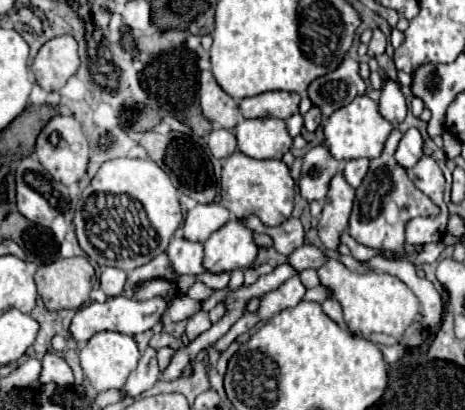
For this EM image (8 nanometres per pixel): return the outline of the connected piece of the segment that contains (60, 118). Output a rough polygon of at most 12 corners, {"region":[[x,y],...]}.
{"region":[[71,114],[37,136],[39,162],[67,186],[87,172],[89,144]]}

